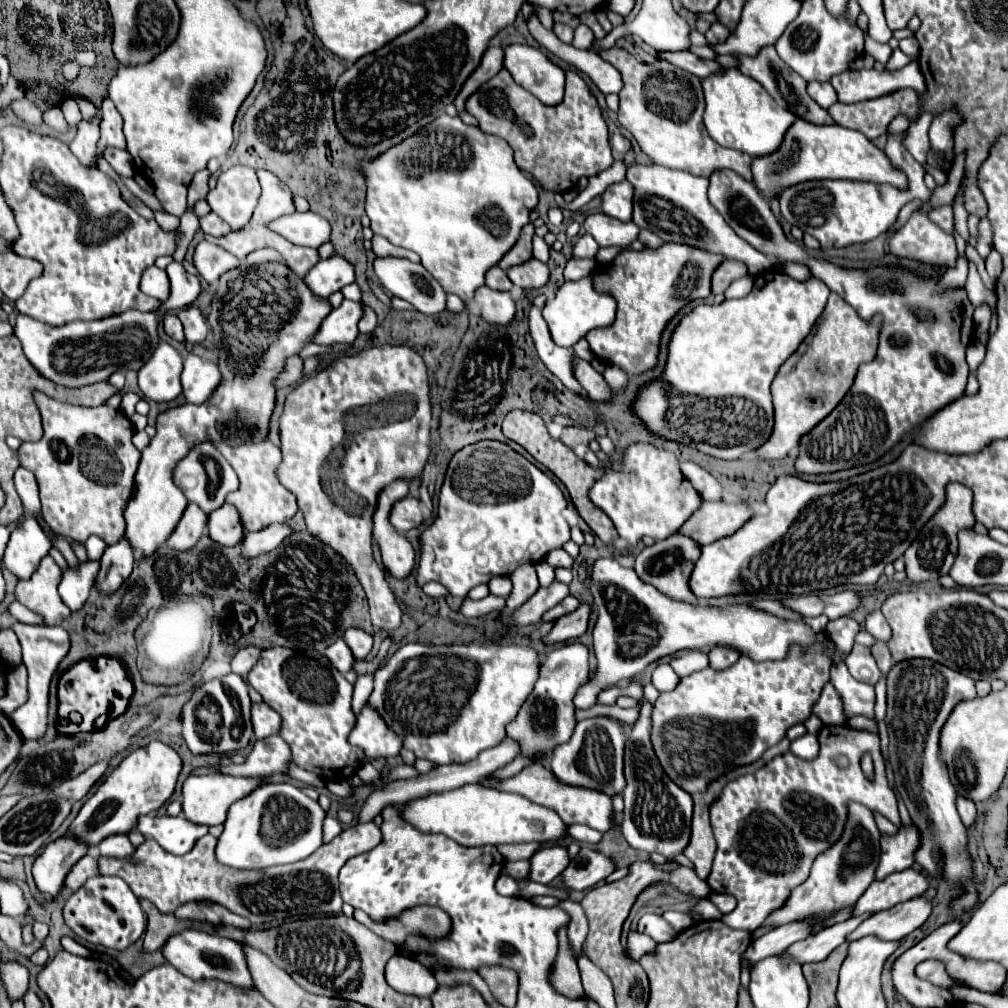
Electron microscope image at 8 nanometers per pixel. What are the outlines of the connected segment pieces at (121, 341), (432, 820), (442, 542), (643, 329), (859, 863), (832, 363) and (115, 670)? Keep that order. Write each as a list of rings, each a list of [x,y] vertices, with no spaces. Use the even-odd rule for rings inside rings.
[[[122,312],[94,322],[70,322],[62,328],[50,328],[20,314],[14,334],[22,342],[28,362],[34,364],[40,376],[66,388],[80,388],[108,380],[114,372],[124,372],[128,368],[140,370],[158,346],[156,330],[158,324],[152,312]]]
[[[466,784],[450,792],[434,792],[414,798],[402,806],[402,818],[426,834],[444,834],[462,846],[498,846],[522,842],[550,844],[560,842],[568,834],[568,826],[554,810],[532,804],[518,794],[486,788],[482,784]]]
[[[480,440],[480,442],[474,442],[474,444],[468,444],[466,448],[458,450],[452,456],[450,466],[448,466],[448,472],[446,472],[446,478],[444,478],[444,484],[440,488],[440,496],[438,496],[438,518],[422,534],[422,554],[420,554],[420,566],[418,566],[418,578],[416,578],[418,580],[418,586],[422,586],[428,580],[436,580],[442,586],[446,586],[446,590],[452,596],[466,598],[466,594],[468,594],[470,588],[474,588],[478,584],[488,584],[488,580],[494,578],[494,576],[510,576],[524,562],[532,562],[532,564],[542,562],[548,556],[548,552],[552,552],[556,548],[562,548],[570,540],[570,526],[562,518],[562,510],[564,508],[566,508],[566,500],[564,500],[562,490],[556,486],[556,482],[550,480],[542,470],[538,470],[532,462],[528,462],[514,448],[510,448],[506,442],[500,442],[500,440]]]
[[[666,242],[660,248],[644,248],[640,252],[630,248],[620,250],[612,264],[600,266],[592,274],[594,288],[598,292],[610,294],[618,304],[616,320],[610,326],[594,328],[586,334],[592,352],[606,364],[610,362],[622,366],[628,374],[640,374],[652,368],[656,364],[660,334],[666,322],[690,302],[688,294],[678,292],[680,280],[700,280],[700,286],[694,286],[692,290],[692,300],[706,298],[710,296],[712,274],[724,260],[726,256],[674,242]]]
[[[850,804],[846,832],[842,834],[838,844],[834,844],[814,860],[808,880],[790,892],[788,900],[766,918],[764,926],[778,928],[790,922],[812,920],[814,924],[810,928],[812,932],[810,936],[818,934],[824,928],[828,916],[840,912],[842,908],[848,908],[862,896],[862,892],[870,886],[870,882],[876,876],[878,862],[880,862],[880,832],[876,828],[874,816],[866,806]]]
[[[836,292],[830,294],[828,304],[824,308],[824,312],[820,314],[820,318],[816,320],[812,332],[802,340],[802,344],[798,346],[796,352],[790,354],[790,358],[780,366],[774,382],[772,382],[772,402],[774,402],[774,432],[770,434],[770,438],[766,440],[766,444],[762,444],[760,448],[756,448],[756,458],[758,460],[780,460],[784,456],[788,456],[796,446],[798,446],[798,438],[806,432],[810,432],[810,428],[814,428],[814,424],[818,424],[824,416],[828,416],[832,412],[832,408],[846,396],[846,392],[850,390],[854,378],[856,378],[856,370],[862,362],[870,362],[876,356],[876,348],[878,348],[878,334],[882,330],[882,316],[876,314],[870,320],[864,320],[858,316],[858,312],[848,306]]]
[[[98,658],[74,664],[74,668],[66,670],[58,682],[58,734],[74,736],[80,732],[90,732],[94,730],[94,720],[102,714],[108,714],[108,720],[118,718],[126,710],[132,692],[132,682],[128,680],[126,668],[122,668],[120,660]]]

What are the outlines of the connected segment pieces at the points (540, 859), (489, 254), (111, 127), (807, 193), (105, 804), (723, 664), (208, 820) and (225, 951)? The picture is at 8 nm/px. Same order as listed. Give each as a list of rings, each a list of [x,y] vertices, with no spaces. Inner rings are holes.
[[[560,844],[544,846],[530,858],[530,874],[528,876],[534,882],[548,884],[556,876],[560,876],[562,868],[566,868],[568,862],[570,862],[570,858],[568,858],[566,846],[560,846]]]
[[[438,116],[418,134],[390,148],[376,160],[364,164],[368,178],[366,214],[374,234],[386,236],[392,244],[414,250],[422,258],[422,266],[434,274],[444,292],[458,294],[464,302],[472,300],[478,286],[484,284],[488,268],[514,246],[524,224],[530,222],[530,212],[538,204],[534,182],[516,166],[514,152],[506,142],[488,142],[478,126],[466,126],[458,116]]]
[[[106,98],[106,124],[104,124],[104,136],[100,138],[100,144],[98,144],[98,152],[102,152],[106,146],[126,148],[126,138],[122,132],[122,116],[118,114],[110,98]]]
[[[888,136],[888,144],[886,150],[894,152],[892,166],[900,172],[904,172],[908,176],[908,188],[896,188],[890,184],[872,184],[872,182],[854,182],[854,180],[810,180],[810,182],[800,182],[790,186],[786,192],[782,192],[780,196],[780,208],[782,208],[782,216],[786,218],[786,222],[790,222],[792,226],[798,226],[802,232],[812,234],[818,242],[820,242],[820,250],[828,250],[828,248],[842,248],[842,246],[850,246],[850,244],[858,244],[858,242],[868,242],[874,240],[876,236],[884,234],[898,218],[900,208],[915,198],[928,202],[932,191],[930,191],[925,182],[925,171],[902,146],[902,138],[900,136]]]
[[[150,742],[146,748],[132,752],[118,764],[118,768],[110,772],[110,776],[106,776],[98,790],[88,798],[80,814],[66,830],[66,836],[82,840],[86,846],[98,846],[108,836],[130,834],[142,814],[158,810],[172,796],[180,768],[180,756],[162,742]]]
[[[712,648],[712,652],[708,654],[708,658],[710,658],[710,668],[714,668],[714,670],[726,670],[740,656],[738,656],[738,652],[734,652],[730,648]]]
[[[188,776],[182,788],[182,810],[184,816],[194,822],[194,824],[206,824],[206,826],[216,826],[222,824],[226,818],[226,808],[230,804],[242,800],[256,788],[260,788],[266,780],[264,778],[252,778],[252,776]]]
[[[184,930],[180,934],[174,934],[168,944],[162,948],[164,958],[184,976],[190,980],[222,980],[230,986],[242,988],[242,990],[254,990],[254,980],[250,976],[250,970],[246,966],[246,954],[242,944],[220,938],[220,936],[210,936],[204,932],[196,930]]]

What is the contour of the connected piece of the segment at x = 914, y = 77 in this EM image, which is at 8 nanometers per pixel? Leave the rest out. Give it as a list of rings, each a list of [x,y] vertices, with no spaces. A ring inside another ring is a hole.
[[[910,62],[906,68],[890,72],[878,72],[874,68],[870,70],[848,70],[830,80],[838,94],[838,102],[842,104],[854,104],[860,100],[880,98],[884,94],[890,94],[900,88],[914,88],[918,94],[924,92],[924,80],[918,68],[918,62]]]

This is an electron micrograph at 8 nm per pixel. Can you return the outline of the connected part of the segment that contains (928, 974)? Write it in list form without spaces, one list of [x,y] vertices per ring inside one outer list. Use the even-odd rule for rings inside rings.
[[[926,960],[926,962],[920,962],[918,966],[916,966],[916,976],[918,978],[922,978],[922,980],[928,980],[928,982],[932,982],[932,984],[936,984],[936,986],[950,986],[950,984],[954,984],[954,980],[948,980],[948,974],[946,974],[946,970],[944,970],[944,964],[942,962],[938,962],[938,960]]]

